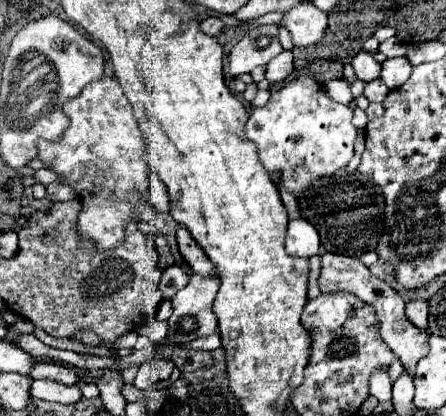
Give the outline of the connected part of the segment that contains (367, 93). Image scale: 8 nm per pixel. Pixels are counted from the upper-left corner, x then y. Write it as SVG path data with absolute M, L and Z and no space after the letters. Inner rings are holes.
M382 79L370 81L370 83L366 85L366 89L364 89L364 97L366 97L368 101L378 101L378 103L382 103L388 93L390 93L390 89L386 87L386 83L382 83Z

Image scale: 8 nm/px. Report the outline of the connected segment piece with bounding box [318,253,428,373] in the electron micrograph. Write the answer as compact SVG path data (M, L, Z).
M324 253L322 255L322 273L318 279L320 291L322 293L336 293L336 291L348 291L354 293L356 297L360 297L364 303L372 305L376 309L378 315L378 323L380 323L380 335L384 339L384 343L400 357L402 365L406 367L406 371L414 373L414 367L418 363L418 359L422 359L426 355L426 341L428 341L428 333L416 329L408 317L404 315L404 299L398 295L398 291L394 291L386 281L374 277L366 265L362 265L356 257L348 257L348 255L334 255L334 253Z

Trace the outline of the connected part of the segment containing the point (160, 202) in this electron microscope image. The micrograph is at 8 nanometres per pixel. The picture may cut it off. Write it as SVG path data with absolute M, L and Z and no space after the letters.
M156 175L150 177L150 205L158 213L168 213L168 209L170 209L170 197L168 197L166 185Z

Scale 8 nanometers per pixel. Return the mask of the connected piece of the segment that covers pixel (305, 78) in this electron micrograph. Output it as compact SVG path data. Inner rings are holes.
M312 71L296 75L274 91L264 107L252 107L244 127L246 139L258 147L260 163L270 175L278 173L280 185L296 197L318 179L344 169L354 157L354 111L350 105L334 103L322 87Z

